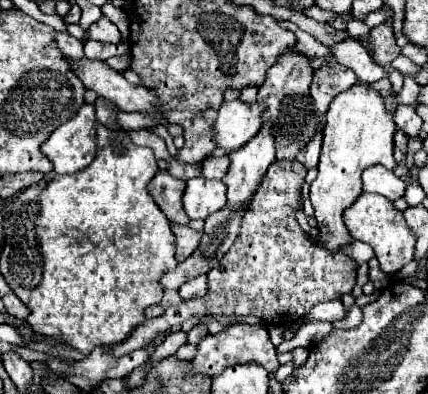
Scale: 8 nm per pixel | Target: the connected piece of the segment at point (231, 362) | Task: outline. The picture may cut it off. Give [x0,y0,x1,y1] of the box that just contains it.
[191,324,279,376]

